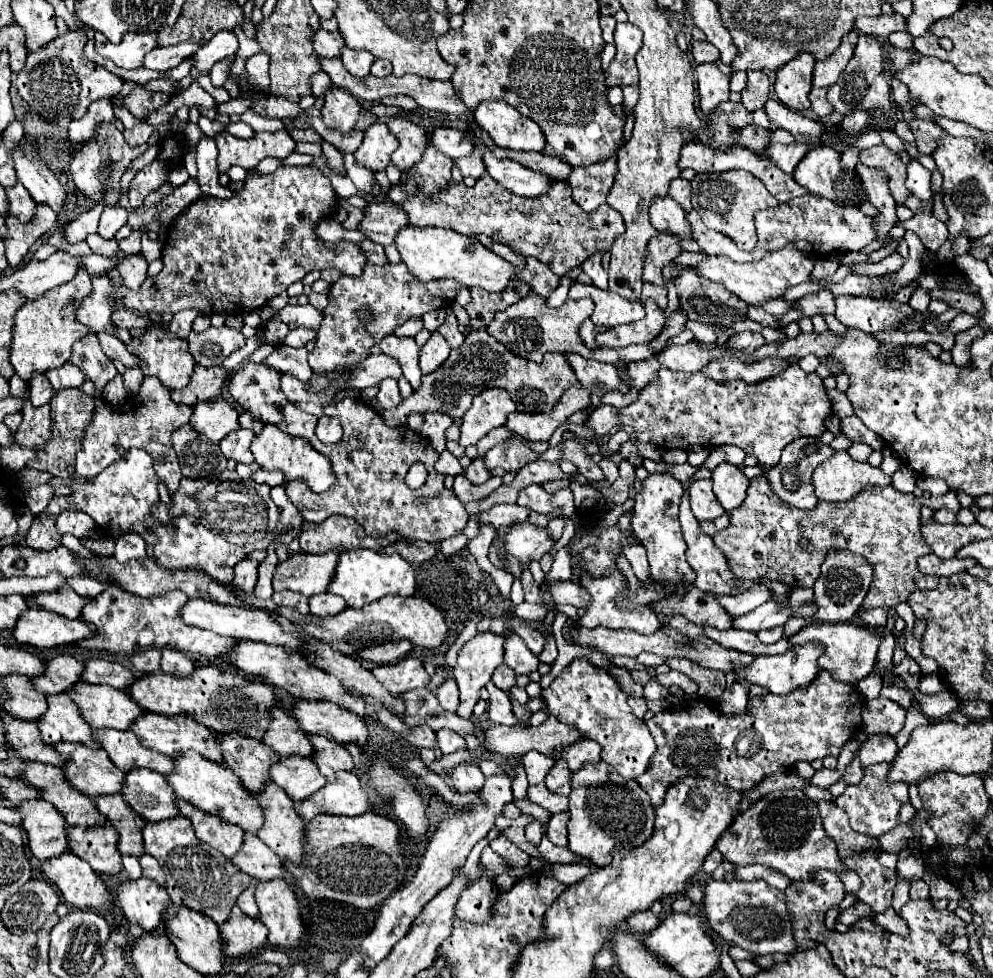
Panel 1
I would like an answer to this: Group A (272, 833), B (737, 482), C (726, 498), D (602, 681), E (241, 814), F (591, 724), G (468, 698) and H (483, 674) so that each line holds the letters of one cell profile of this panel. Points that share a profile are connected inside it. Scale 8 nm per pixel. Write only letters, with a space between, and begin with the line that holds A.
A
B C
D F
E
G H

